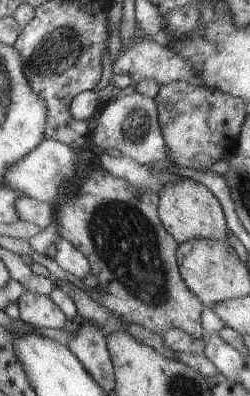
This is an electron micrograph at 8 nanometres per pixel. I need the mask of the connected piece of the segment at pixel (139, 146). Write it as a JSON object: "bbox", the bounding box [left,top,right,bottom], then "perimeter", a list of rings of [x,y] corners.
{"bbox":[92,93,169,164],"perimeter":[[[135,93],[124,98],[114,98],[99,111],[95,117],[96,127],[92,134],[93,142],[103,153],[119,150],[124,157],[131,157],[138,163],[153,164],[169,159],[167,140],[160,126],[159,104],[156,99]]]}

